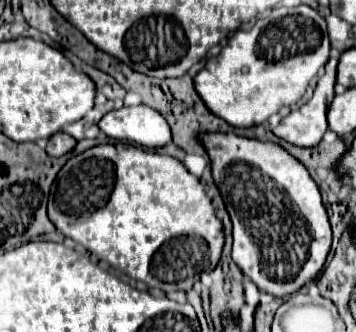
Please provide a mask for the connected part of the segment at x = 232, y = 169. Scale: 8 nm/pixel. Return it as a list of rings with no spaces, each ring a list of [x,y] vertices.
[[[205,134],[201,138],[205,144],[215,184],[225,200],[227,212],[233,222],[233,262],[241,268],[245,276],[261,290],[275,298],[295,294],[307,282],[315,280],[323,268],[329,248],[331,248],[331,226],[327,212],[321,204],[321,194],[307,168],[293,156],[289,156],[279,144],[243,138],[237,134]]]

